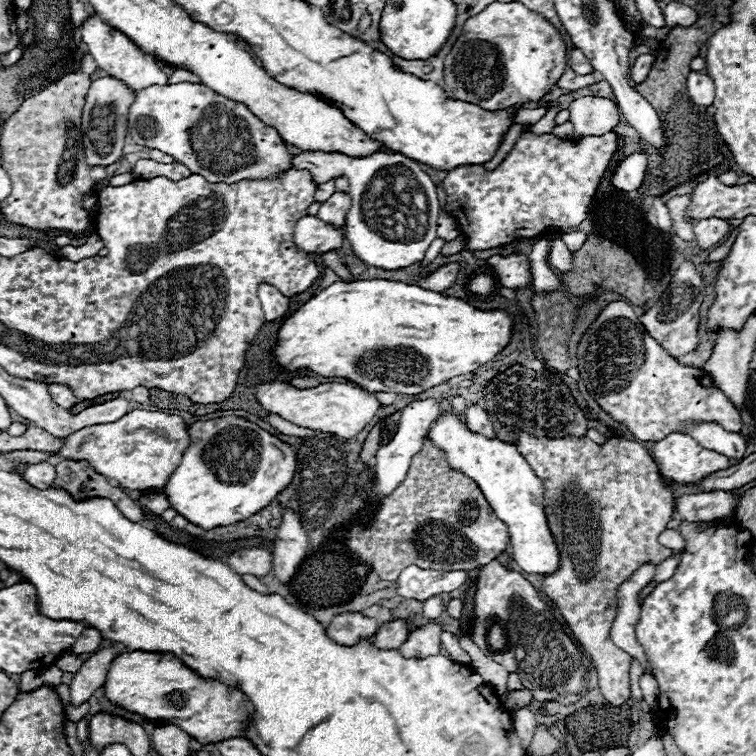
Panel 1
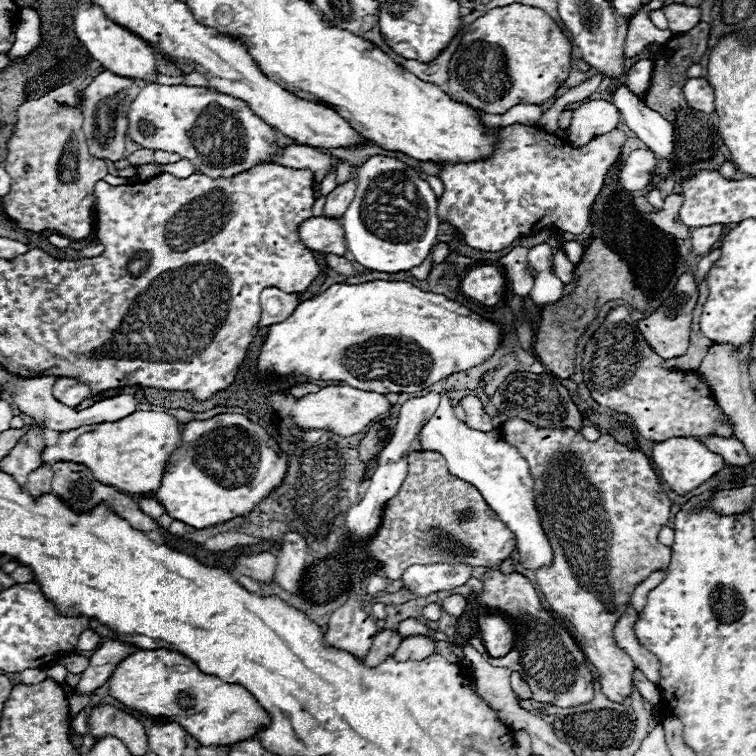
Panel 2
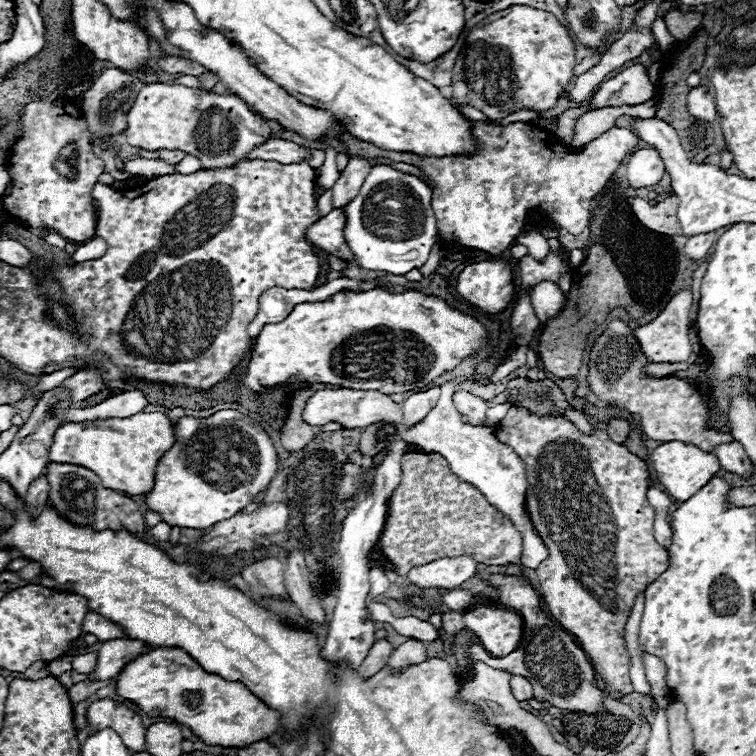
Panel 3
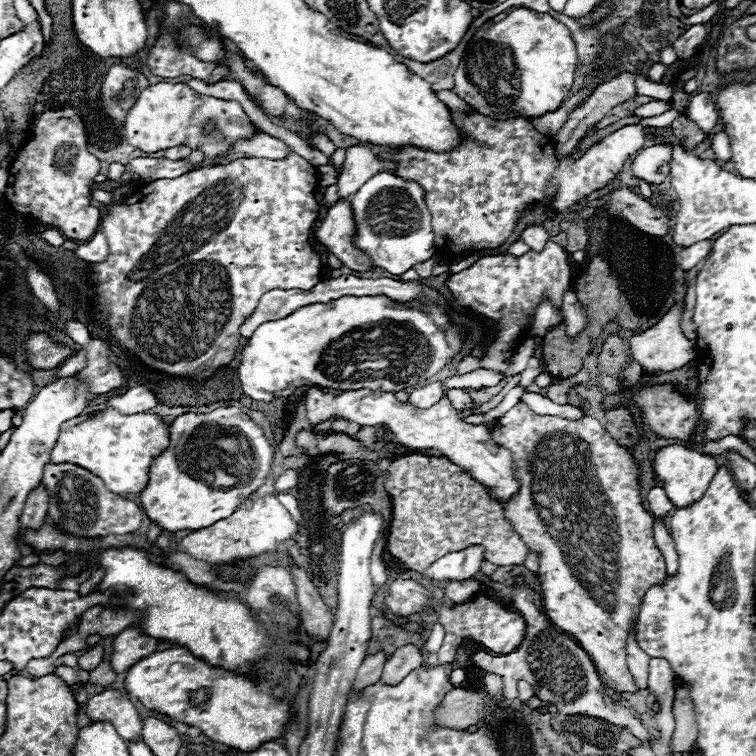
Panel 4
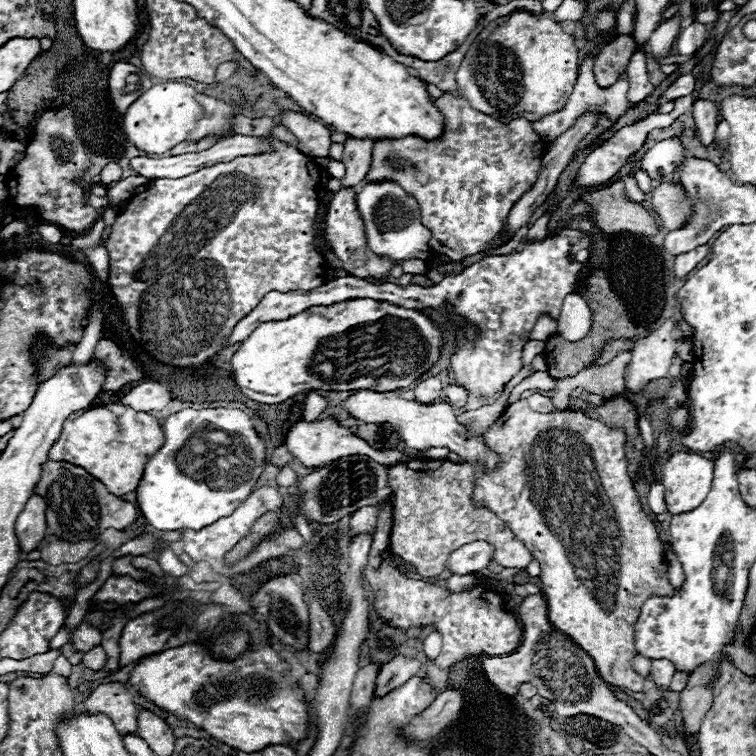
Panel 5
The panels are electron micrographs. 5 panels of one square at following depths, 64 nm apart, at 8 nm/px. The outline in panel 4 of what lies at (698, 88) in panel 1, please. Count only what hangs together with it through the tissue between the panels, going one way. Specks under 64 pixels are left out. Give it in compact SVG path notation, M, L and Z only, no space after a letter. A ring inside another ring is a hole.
M694 94L690 98L690 104L686 106L686 114L698 128L704 130L706 138L710 138L714 126L718 124L718 110L716 110L712 96L710 94Z

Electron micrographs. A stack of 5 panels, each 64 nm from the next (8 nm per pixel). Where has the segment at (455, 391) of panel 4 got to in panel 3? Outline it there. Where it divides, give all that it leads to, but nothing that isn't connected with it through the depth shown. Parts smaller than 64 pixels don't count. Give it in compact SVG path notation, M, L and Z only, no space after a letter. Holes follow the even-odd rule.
M458 390L458 392L454 392L454 396L452 396L452 400L454 400L454 406L456 406L456 410L460 412L460 414L464 414L464 416L468 416L470 420L470 424L476 424L476 426L484 426L484 416L486 416L486 402L484 400L480 400L478 396L472 396L472 394L468 394L468 392L464 392L464 390Z

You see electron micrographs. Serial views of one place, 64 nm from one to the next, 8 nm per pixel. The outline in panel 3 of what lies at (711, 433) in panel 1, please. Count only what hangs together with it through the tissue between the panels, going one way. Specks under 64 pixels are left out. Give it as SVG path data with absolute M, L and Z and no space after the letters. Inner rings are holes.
M740 442L720 444L720 446L714 450L714 454L718 456L718 460L720 460L720 464L722 464L724 470L734 472L734 474L738 474L738 476L744 478L744 480L748 480L748 478L752 476L754 464L752 464L752 460L746 456L746 452L744 452L744 448L740 446Z

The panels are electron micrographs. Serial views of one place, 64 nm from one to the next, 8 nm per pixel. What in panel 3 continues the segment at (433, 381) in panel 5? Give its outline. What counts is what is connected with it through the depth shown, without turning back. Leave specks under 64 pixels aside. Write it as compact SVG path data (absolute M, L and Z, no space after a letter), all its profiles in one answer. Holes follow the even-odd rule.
M434 386L426 392L416 392L412 396L408 396L408 400L402 404L404 408L404 422L406 424L414 424L418 420L422 420L438 402L440 398L440 386Z

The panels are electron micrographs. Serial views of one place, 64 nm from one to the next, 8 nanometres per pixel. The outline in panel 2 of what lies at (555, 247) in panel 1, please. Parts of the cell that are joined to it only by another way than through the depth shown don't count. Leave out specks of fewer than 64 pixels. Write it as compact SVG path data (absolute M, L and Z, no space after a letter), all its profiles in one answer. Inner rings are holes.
M560 246L556 248L556 254L554 254L552 264L554 264L556 276L558 276L564 284L570 284L570 282L572 282L572 276L574 276L574 266L572 266L572 262L568 260L566 252L564 252Z

